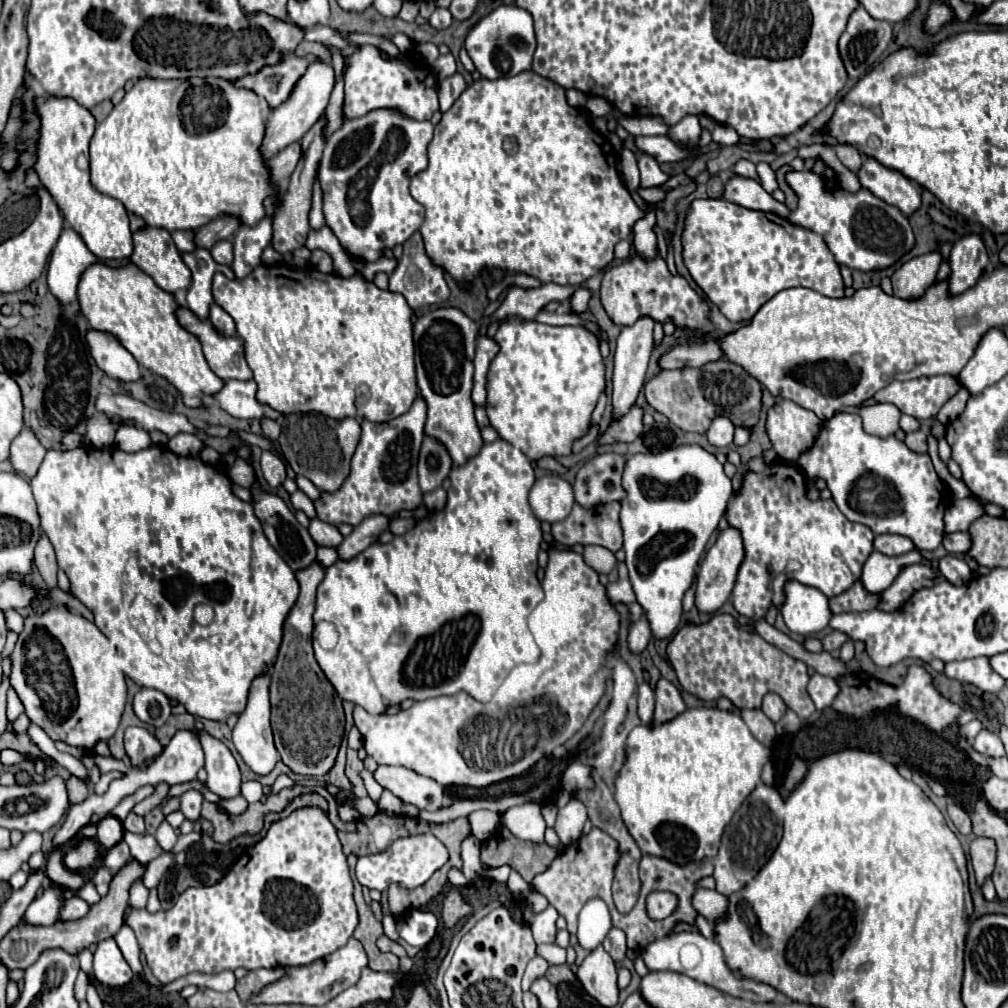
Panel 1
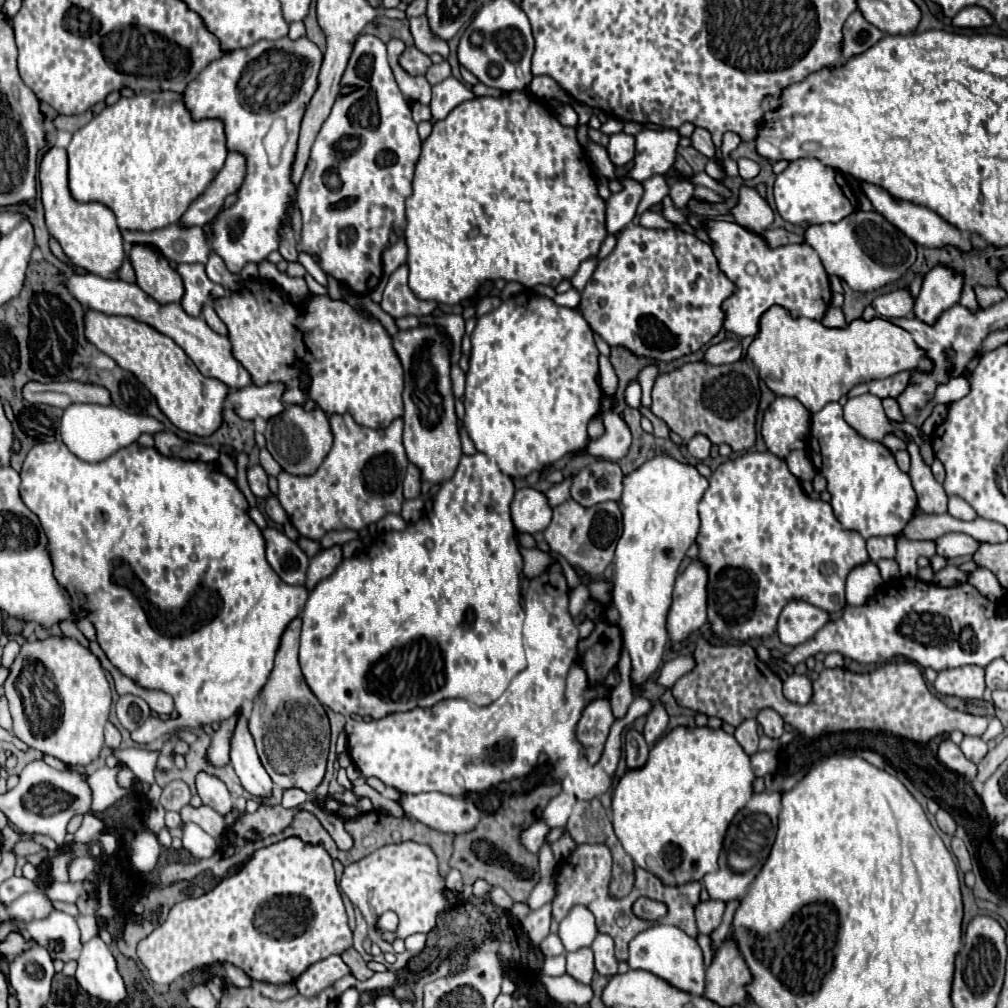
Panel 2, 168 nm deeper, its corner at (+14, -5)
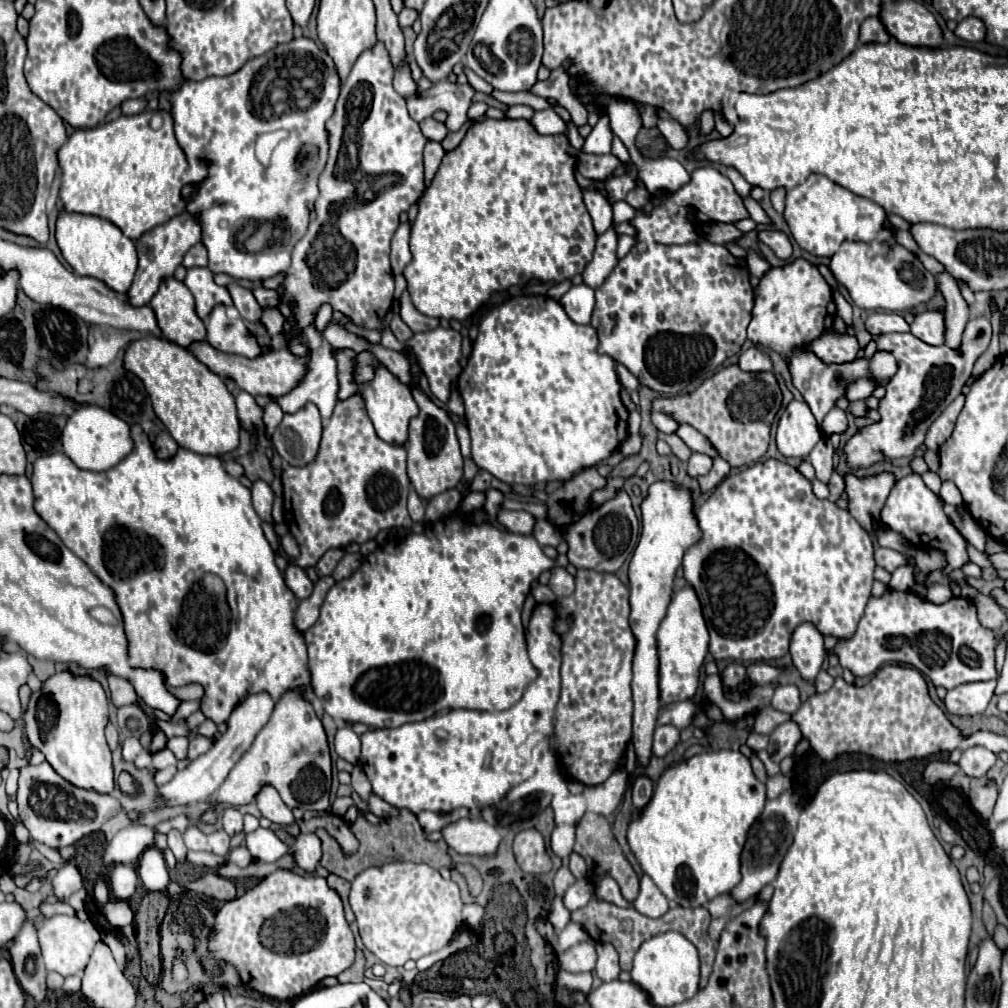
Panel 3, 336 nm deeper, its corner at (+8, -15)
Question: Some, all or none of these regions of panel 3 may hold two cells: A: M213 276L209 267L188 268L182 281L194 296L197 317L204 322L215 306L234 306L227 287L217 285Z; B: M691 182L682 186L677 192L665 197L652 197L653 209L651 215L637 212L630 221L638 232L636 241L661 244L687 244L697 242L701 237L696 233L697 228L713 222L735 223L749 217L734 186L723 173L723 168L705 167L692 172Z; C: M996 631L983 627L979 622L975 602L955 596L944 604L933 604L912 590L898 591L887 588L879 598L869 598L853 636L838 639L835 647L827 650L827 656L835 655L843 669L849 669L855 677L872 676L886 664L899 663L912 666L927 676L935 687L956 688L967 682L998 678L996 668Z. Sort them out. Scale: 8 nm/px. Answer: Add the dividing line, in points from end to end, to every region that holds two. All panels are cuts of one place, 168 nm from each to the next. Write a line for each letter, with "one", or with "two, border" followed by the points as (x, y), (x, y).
A: one
B: one
C: one

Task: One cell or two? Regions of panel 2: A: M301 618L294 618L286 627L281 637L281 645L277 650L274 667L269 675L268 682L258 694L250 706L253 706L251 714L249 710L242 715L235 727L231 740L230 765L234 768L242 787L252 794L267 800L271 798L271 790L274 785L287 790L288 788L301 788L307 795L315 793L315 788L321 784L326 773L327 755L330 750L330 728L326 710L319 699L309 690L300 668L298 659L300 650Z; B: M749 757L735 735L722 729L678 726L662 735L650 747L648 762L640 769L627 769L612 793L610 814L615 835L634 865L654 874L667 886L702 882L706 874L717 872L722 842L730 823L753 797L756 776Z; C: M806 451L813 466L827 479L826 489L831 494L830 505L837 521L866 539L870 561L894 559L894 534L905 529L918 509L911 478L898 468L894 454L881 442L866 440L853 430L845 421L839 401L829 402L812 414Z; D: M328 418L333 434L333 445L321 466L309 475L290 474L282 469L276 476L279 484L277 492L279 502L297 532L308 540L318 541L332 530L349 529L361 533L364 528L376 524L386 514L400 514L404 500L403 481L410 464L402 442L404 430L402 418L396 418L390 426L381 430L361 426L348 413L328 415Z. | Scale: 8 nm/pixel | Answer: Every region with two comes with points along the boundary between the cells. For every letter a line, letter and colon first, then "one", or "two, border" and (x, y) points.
A: two, border (246, 716), (247, 729), (252, 737), (257, 757), (274, 784)
B: one
C: two, border (893, 535), (875, 535), (866, 539)
D: one

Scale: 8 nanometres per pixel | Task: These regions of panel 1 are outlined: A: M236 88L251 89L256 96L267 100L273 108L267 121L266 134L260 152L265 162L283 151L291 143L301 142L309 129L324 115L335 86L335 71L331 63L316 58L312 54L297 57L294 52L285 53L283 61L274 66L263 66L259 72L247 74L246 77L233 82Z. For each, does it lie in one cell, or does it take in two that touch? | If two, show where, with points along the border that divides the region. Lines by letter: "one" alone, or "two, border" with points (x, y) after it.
A: two, border (316, 59), (306, 67), (292, 85), (286, 98), (273, 109)

